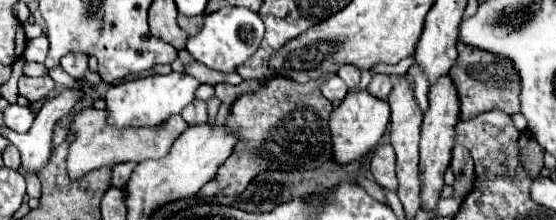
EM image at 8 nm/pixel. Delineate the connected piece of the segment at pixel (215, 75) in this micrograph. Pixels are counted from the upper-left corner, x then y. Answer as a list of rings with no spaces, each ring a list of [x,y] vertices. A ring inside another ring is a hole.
[[[198,61],[185,66],[185,72],[195,77],[201,84],[216,85],[218,83],[229,83],[231,85],[239,85],[243,79],[235,72],[221,73],[207,68]]]

